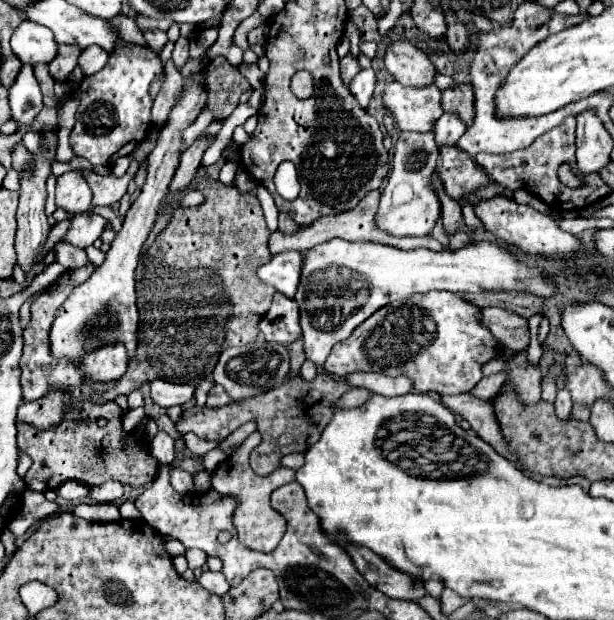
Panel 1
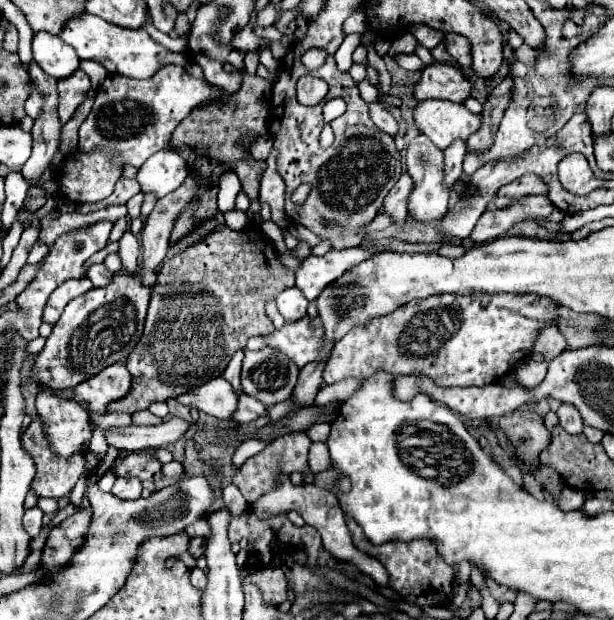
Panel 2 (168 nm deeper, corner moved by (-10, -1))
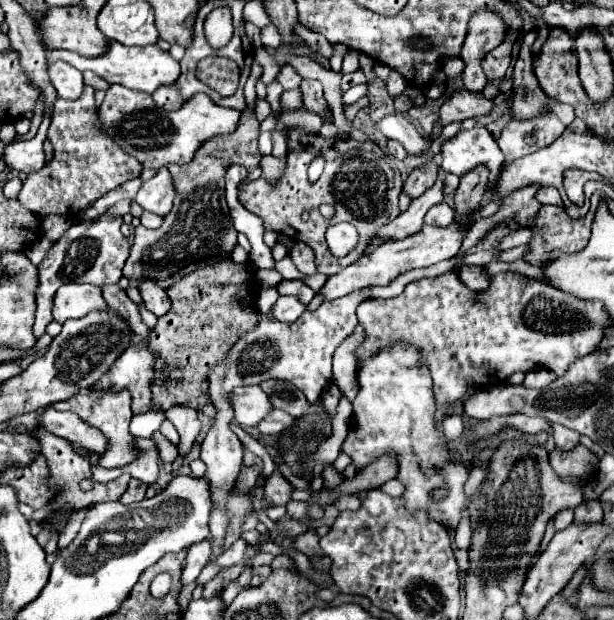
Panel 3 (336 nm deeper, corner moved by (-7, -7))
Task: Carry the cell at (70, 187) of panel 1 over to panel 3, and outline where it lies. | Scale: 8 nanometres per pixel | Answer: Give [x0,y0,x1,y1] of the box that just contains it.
[18,87,142,215]

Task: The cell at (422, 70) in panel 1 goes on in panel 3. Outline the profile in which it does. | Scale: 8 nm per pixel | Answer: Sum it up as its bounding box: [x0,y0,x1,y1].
[440,91,494,127]

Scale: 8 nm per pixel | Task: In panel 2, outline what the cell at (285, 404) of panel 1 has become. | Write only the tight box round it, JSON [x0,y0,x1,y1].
[105,417,191,453]

